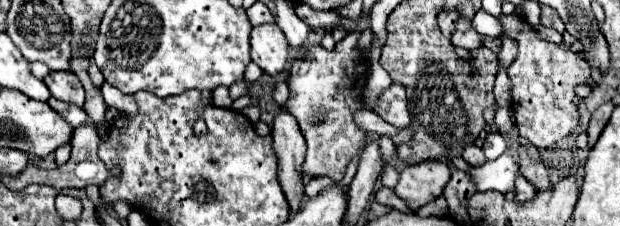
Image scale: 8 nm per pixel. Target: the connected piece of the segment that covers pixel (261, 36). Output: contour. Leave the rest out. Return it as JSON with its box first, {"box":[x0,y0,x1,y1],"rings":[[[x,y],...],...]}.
{"box":[249,24,289,76],"rings":[[[277,24],[255,26],[251,30],[249,44],[251,44],[251,60],[263,72],[277,76],[283,70],[283,66],[287,62],[289,44]]]}

